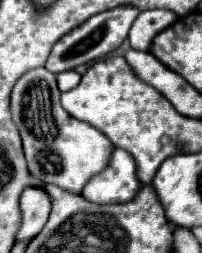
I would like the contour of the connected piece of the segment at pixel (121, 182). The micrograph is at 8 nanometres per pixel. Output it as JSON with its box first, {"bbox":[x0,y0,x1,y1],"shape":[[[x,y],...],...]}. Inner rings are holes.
{"bbox":[81,147,141,205],"shape":[[[115,147],[109,159],[109,165],[103,173],[91,177],[91,181],[83,187],[81,195],[91,203],[107,205],[107,203],[127,203],[141,189],[139,179],[135,177],[135,161],[133,157]]]}

